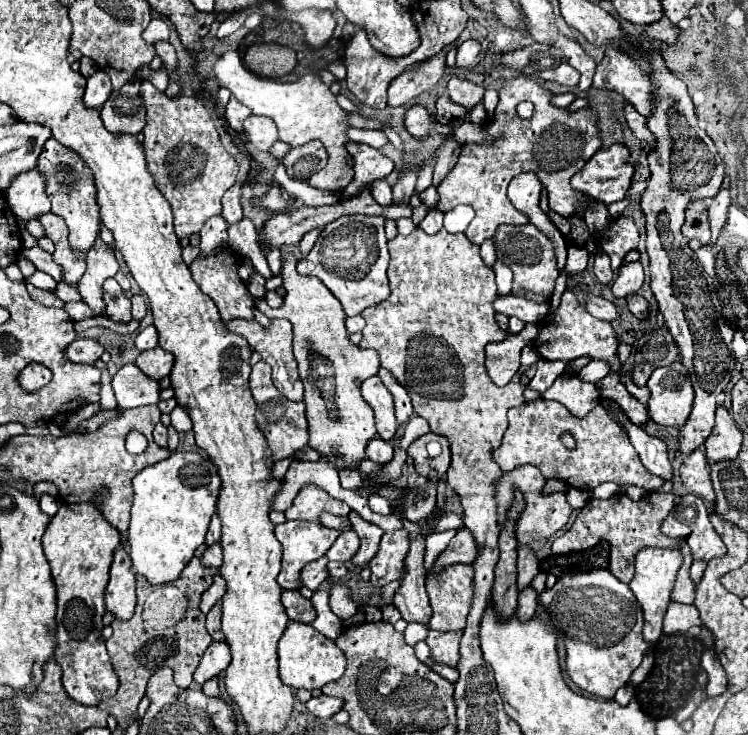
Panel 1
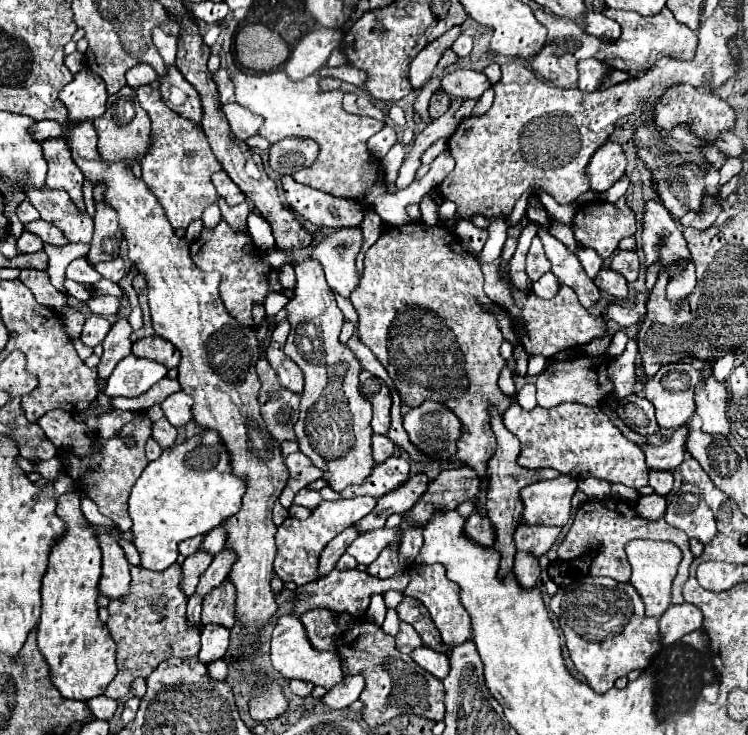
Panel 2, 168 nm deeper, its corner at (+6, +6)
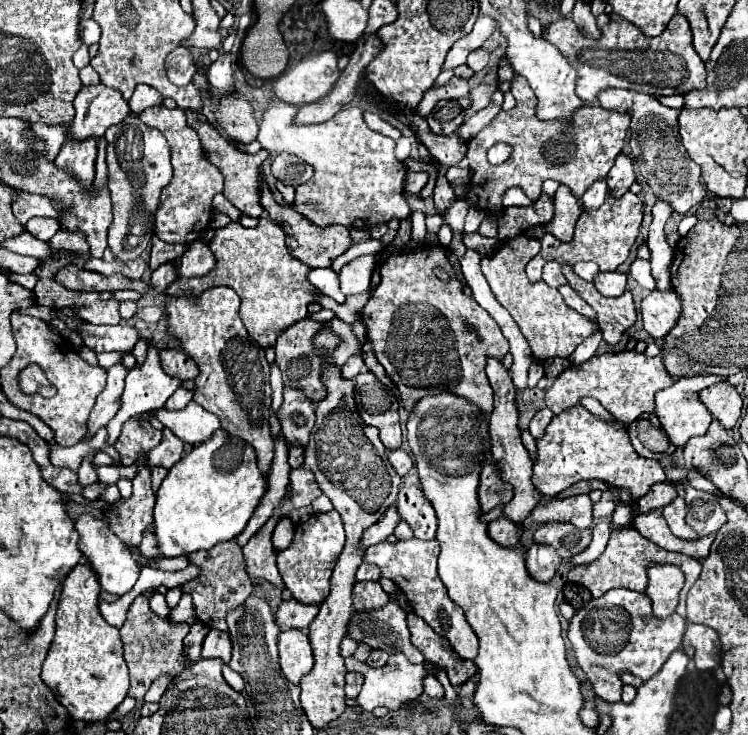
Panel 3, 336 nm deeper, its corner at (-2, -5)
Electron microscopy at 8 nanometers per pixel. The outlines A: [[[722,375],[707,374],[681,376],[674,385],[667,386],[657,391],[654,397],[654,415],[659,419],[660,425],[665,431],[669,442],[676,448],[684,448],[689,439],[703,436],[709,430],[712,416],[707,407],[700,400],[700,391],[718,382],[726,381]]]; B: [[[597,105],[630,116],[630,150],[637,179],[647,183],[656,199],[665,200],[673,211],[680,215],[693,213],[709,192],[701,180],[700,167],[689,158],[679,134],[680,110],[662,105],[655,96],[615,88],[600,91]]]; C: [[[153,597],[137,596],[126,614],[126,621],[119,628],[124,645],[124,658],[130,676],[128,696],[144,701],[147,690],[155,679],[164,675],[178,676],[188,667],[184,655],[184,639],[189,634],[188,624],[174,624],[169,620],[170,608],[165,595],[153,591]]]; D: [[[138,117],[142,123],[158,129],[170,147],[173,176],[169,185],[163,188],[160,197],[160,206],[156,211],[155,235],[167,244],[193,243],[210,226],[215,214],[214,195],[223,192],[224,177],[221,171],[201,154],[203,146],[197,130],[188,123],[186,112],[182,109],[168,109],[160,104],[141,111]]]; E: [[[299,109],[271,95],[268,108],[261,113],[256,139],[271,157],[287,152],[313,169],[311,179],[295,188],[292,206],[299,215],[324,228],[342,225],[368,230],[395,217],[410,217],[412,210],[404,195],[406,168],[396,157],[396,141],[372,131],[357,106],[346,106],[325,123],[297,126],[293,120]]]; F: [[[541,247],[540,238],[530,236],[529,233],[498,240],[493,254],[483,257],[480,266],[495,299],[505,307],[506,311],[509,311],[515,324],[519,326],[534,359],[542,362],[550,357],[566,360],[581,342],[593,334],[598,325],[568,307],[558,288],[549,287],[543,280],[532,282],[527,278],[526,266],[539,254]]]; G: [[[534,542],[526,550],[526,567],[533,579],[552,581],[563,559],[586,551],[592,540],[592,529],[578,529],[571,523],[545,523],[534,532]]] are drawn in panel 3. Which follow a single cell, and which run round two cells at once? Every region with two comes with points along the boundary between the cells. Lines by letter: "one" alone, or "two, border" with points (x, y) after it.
A: one
B: one
C: two, border (149, 597), (148, 604), (150, 608), (156, 614), (168, 620)
D: one
E: one
F: one
G: two, border (533, 542), (548, 544), (562, 559)

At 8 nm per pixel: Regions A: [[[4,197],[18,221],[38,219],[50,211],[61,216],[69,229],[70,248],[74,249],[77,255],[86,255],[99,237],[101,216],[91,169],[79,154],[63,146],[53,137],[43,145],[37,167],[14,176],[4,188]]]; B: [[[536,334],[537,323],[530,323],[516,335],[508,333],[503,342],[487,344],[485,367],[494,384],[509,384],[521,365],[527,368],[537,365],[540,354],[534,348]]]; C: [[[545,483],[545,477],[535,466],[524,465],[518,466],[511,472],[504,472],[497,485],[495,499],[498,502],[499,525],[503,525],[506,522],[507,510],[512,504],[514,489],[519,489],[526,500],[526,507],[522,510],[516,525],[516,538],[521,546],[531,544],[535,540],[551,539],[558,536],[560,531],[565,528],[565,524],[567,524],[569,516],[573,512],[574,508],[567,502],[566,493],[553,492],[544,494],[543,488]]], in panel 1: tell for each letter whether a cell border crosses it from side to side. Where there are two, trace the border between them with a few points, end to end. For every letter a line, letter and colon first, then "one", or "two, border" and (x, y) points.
A: two, border (36, 168), (45, 181), (45, 192), (51, 205), (50, 210)
B: two, border (533, 345), (525, 345), (520, 350), (519, 362), (521, 364)
C: one

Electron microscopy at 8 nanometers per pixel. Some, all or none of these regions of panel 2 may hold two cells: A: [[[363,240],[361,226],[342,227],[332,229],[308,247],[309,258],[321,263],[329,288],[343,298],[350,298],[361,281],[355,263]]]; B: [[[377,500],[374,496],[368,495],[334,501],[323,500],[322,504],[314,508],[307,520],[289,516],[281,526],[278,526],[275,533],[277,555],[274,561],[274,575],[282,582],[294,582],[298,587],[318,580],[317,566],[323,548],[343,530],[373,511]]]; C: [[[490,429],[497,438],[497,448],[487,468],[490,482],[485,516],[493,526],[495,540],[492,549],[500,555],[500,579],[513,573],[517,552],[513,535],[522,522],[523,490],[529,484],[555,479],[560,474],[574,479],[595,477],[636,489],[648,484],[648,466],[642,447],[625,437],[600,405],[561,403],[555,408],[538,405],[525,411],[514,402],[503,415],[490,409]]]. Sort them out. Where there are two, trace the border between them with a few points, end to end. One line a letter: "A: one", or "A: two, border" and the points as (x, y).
A: one
B: one
C: two, border (502, 415), (504, 427), (519, 442), (516, 461), (523, 467), (549, 467), (560, 473)

